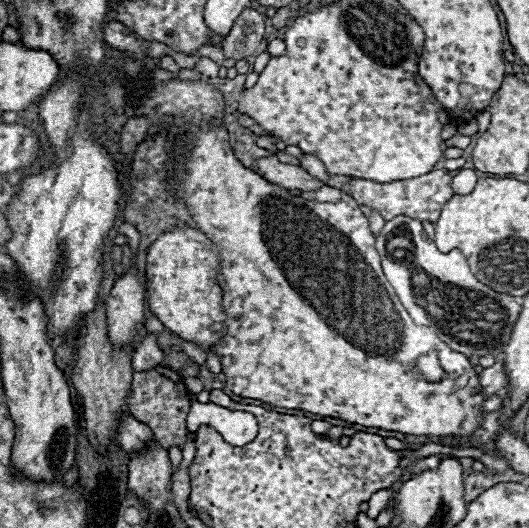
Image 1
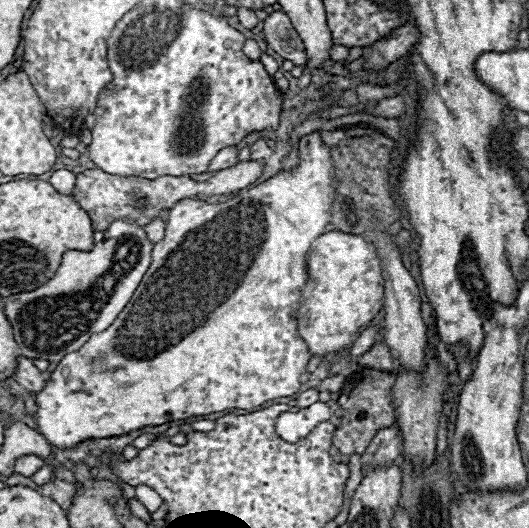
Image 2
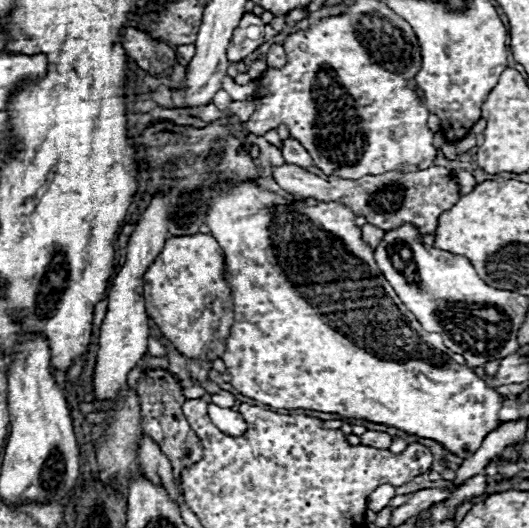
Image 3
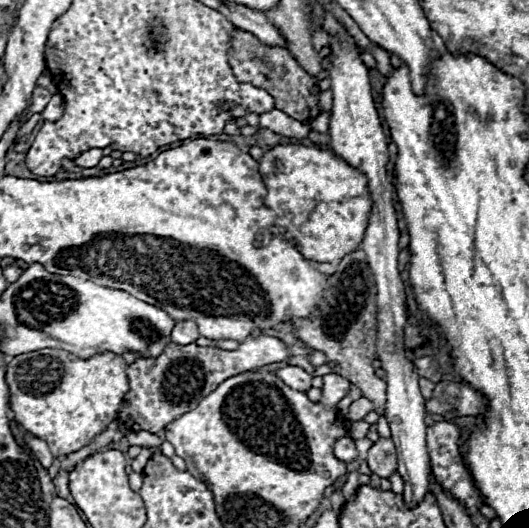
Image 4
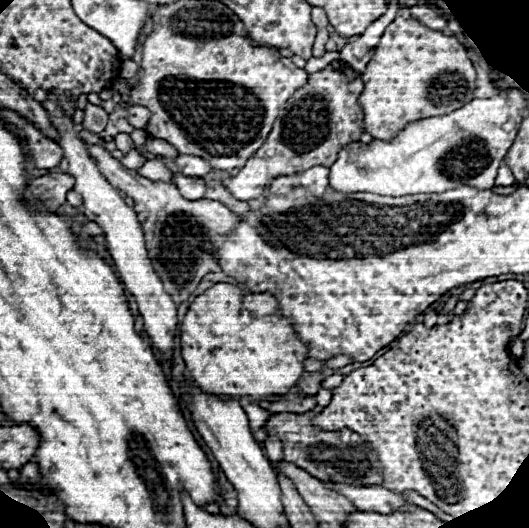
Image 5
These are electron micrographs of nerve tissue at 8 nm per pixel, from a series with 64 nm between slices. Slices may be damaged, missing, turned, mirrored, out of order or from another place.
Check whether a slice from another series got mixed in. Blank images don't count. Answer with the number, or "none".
none

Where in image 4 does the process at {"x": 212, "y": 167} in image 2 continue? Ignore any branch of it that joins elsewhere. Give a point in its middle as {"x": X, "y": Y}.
{"x": 295, "y": 378}

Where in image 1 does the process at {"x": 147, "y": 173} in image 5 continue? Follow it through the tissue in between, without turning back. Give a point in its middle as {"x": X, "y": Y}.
{"x": 349, "y": 91}

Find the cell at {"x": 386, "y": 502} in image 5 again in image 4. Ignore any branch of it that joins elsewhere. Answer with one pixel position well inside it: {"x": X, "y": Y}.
{"x": 262, "y": 28}

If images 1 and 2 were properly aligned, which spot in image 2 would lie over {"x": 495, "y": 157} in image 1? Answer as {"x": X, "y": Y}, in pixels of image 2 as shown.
{"x": 33, "y": 157}

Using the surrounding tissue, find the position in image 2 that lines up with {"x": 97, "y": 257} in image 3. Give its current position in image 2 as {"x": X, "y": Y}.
{"x": 431, "y": 257}

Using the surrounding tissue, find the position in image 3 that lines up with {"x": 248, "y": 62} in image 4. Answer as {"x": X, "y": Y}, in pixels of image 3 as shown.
{"x": 188, "y": 452}

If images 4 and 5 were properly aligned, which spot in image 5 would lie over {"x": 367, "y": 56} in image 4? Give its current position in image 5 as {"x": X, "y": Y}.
{"x": 232, "y": 494}

